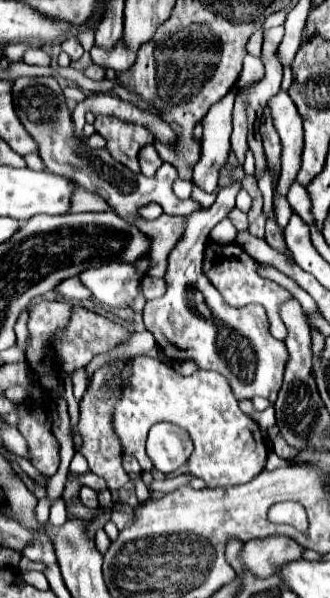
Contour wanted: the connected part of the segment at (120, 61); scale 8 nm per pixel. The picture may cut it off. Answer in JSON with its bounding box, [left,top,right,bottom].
[91,41,135,73]

